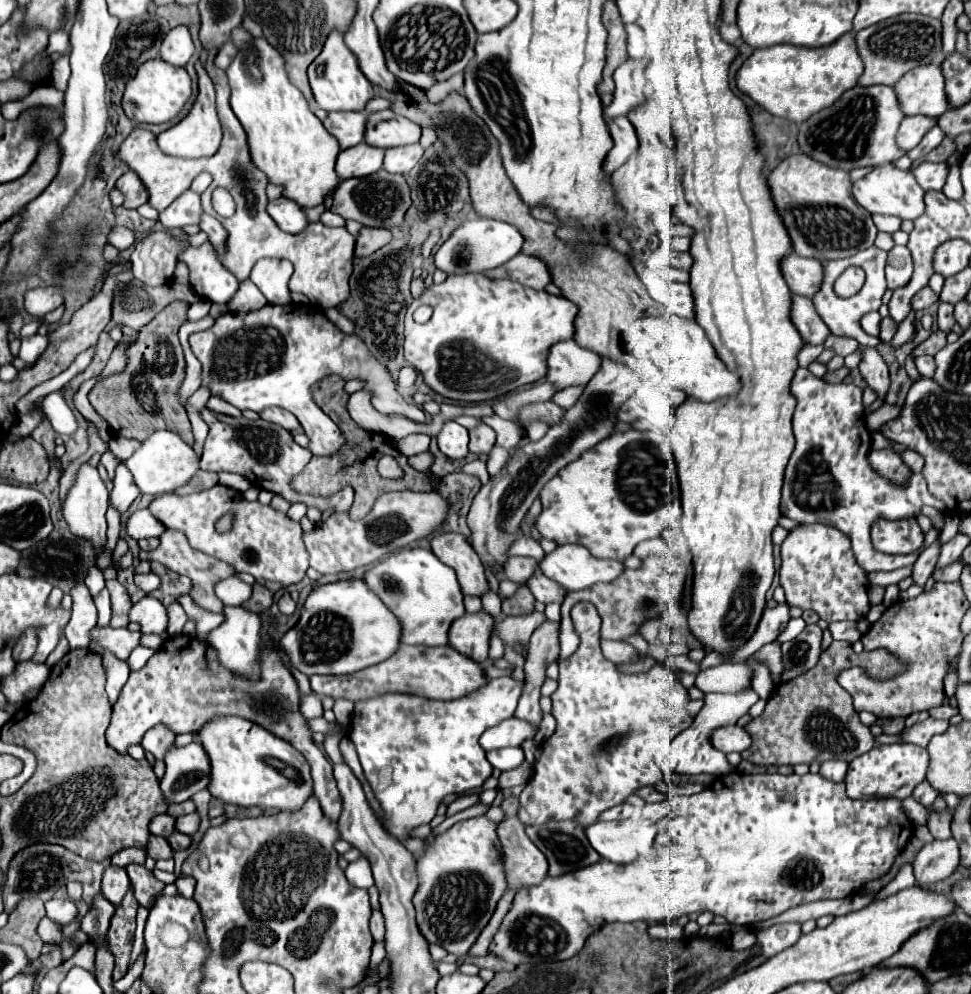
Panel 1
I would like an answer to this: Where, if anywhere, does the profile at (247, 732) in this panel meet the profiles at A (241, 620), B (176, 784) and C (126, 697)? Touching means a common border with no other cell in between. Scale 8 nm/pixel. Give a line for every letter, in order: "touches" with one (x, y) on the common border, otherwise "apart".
A: apart
B: touches (209, 760)
C: touches (274, 735)

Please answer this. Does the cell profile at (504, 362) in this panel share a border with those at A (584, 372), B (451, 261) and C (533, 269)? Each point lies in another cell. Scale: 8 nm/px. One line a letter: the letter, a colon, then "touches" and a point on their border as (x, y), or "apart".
A: touches (548, 354)
B: touches (465, 273)
C: touches (513, 281)

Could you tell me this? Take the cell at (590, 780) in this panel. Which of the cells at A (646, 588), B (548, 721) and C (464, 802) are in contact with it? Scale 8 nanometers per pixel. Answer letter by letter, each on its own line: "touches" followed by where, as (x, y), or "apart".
A: touches (574, 628)
B: touches (555, 729)
C: apart

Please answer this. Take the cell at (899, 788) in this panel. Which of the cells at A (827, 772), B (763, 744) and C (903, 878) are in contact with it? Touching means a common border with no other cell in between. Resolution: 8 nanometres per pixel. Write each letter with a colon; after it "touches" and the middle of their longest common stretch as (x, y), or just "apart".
A: touches (846, 772)
B: touches (863, 753)
C: apart

